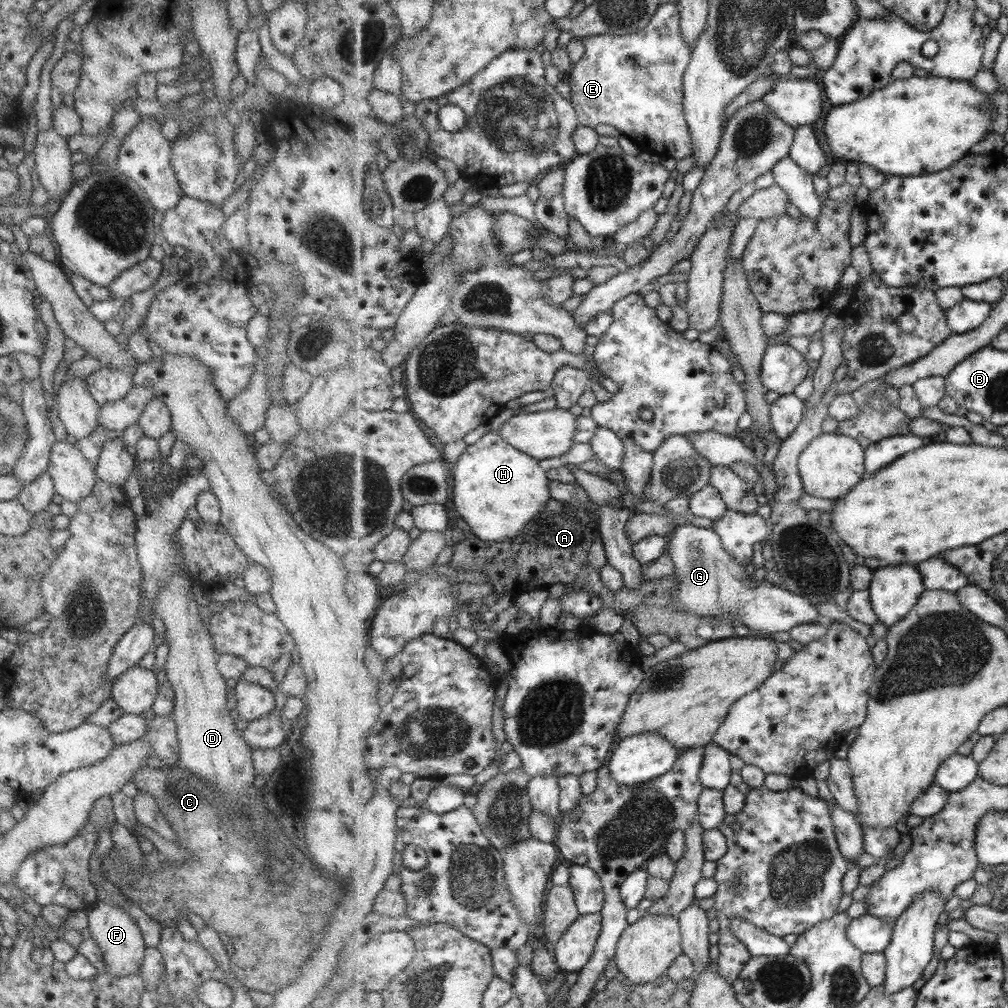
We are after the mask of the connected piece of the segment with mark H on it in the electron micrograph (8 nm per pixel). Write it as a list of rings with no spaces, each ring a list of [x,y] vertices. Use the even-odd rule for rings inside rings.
[[[497,430],[485,433],[476,443],[467,446],[454,464],[451,472],[453,502],[456,510],[469,524],[472,532],[481,540],[499,542],[505,538],[523,538],[527,528],[535,523],[547,502],[551,499],[551,488],[547,472],[539,466],[539,462],[525,451],[517,450],[509,442],[505,441]]]

